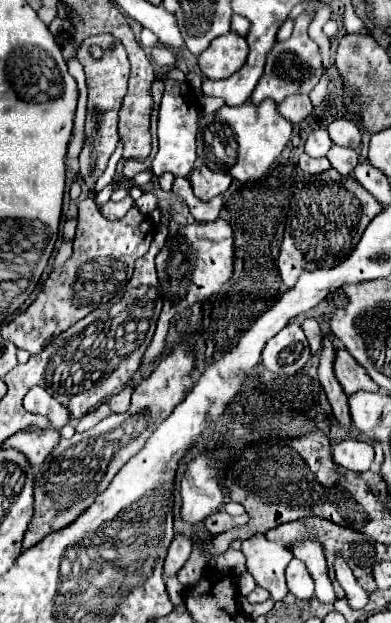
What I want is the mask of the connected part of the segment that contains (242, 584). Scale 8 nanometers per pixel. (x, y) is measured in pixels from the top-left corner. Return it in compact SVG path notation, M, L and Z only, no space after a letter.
M244 572L238 583L239 594L247 597L255 588L256 582L254 578L248 572Z

